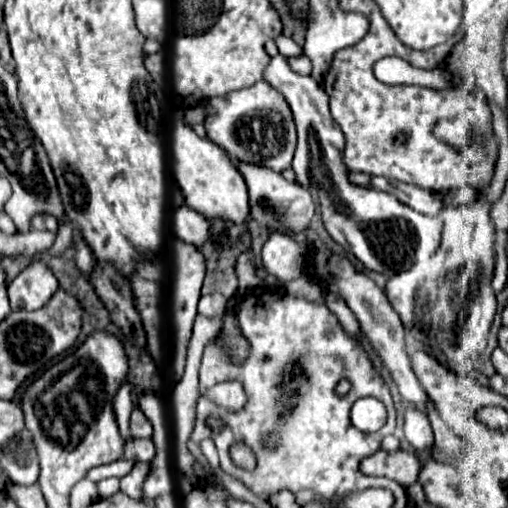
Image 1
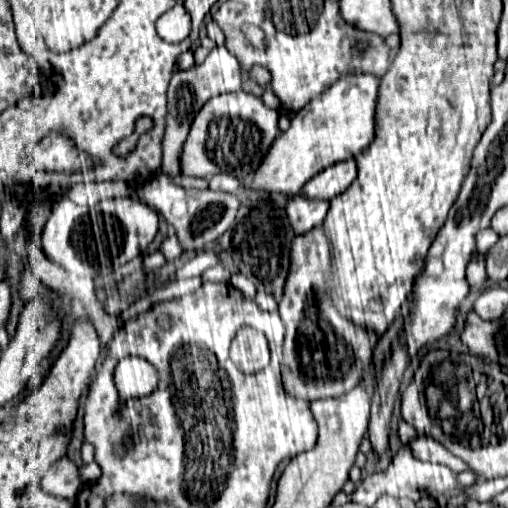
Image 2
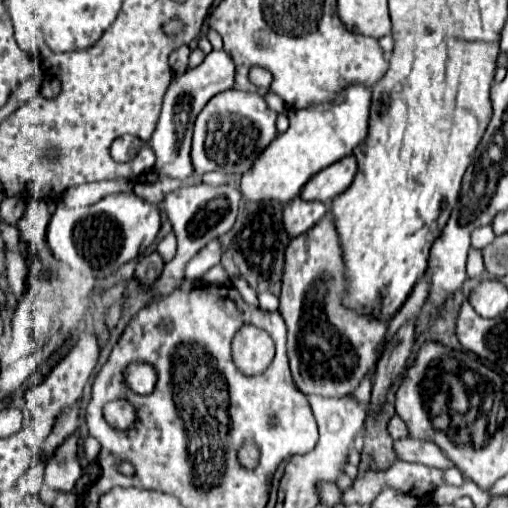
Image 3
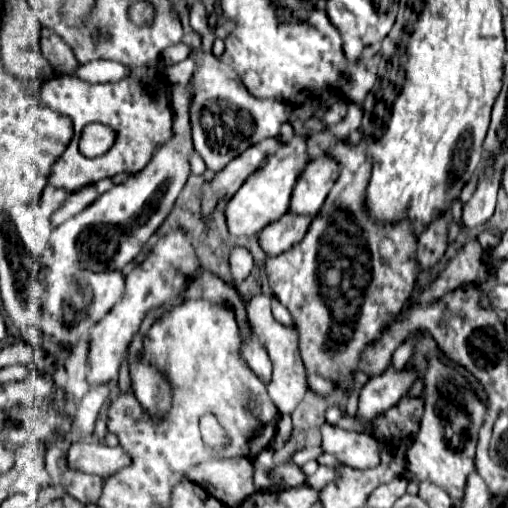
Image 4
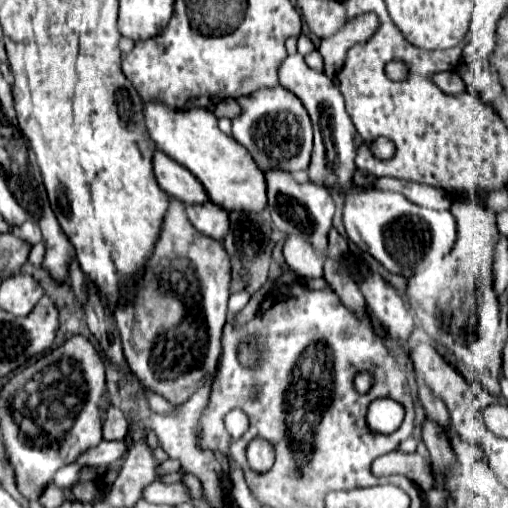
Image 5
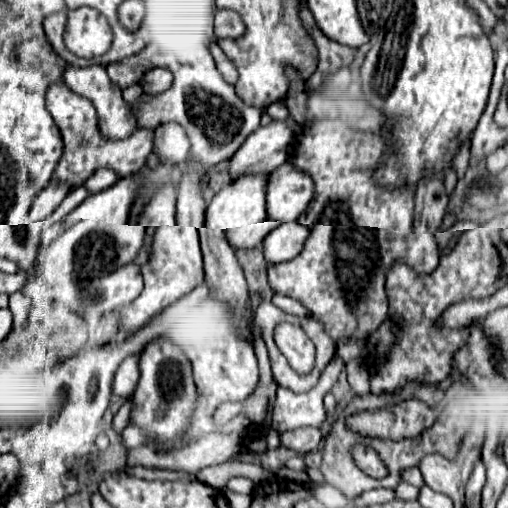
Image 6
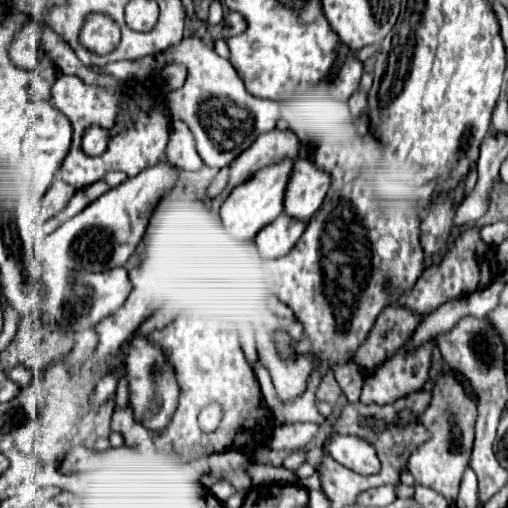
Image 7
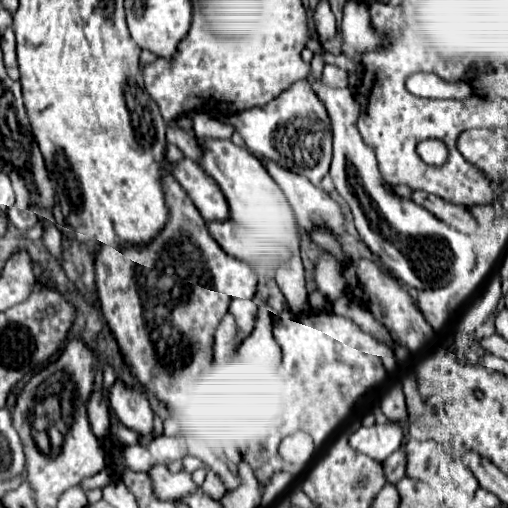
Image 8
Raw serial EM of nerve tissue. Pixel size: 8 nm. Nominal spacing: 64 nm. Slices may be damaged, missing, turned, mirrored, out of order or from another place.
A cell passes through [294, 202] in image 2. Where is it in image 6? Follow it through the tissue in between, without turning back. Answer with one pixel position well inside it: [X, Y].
[284, 243]

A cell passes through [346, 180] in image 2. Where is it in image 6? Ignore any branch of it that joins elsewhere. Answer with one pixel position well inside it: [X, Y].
[289, 193]

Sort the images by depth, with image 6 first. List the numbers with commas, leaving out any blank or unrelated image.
6, 7, 4, 8, 1, 5, 3, 2

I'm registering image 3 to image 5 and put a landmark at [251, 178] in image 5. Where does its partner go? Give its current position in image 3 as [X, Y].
[256, 178]

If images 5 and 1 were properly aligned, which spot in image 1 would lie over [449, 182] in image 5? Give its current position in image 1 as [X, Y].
[439, 182]

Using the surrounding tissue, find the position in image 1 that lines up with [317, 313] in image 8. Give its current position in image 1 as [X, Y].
[268, 297]

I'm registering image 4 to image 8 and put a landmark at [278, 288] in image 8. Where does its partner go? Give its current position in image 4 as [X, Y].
[251, 274]

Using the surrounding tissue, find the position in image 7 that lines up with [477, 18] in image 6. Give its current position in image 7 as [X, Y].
[487, 18]

